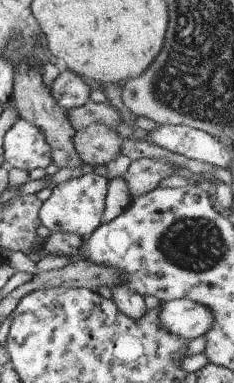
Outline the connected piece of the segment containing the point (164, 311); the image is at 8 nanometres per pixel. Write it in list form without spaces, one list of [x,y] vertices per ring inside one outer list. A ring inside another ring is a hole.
[[[188,299],[170,300],[160,304],[160,325],[180,339],[191,340],[204,335],[212,325],[212,313],[204,305]]]

